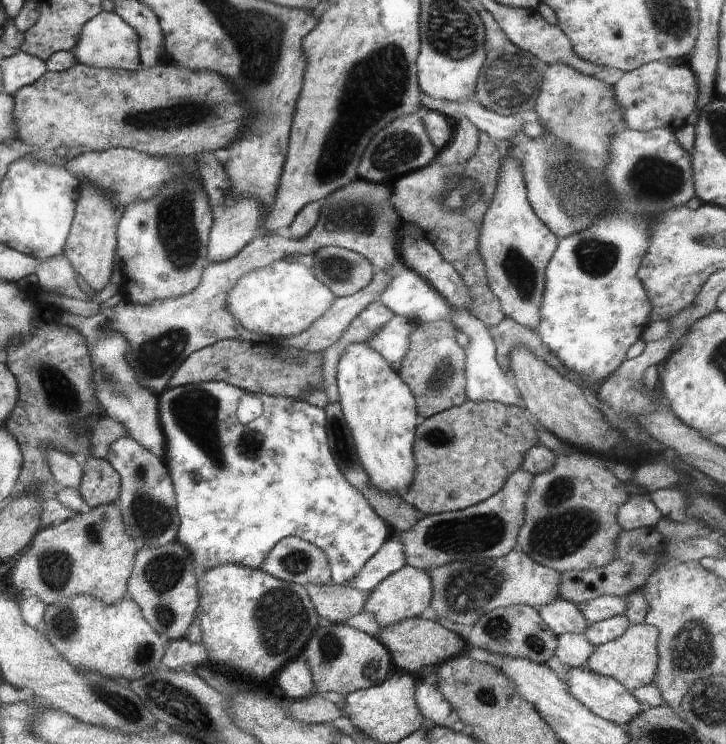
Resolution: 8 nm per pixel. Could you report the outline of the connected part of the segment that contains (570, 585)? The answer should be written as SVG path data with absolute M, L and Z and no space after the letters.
M637 528L620 532L618 546L616 546L616 558L612 564L594 570L570 570L561 572L560 597L575 605L582 606L588 600L594 600L598 596L615 596L627 599L634 592L638 592L648 582L648 578L654 571L666 561L666 539L656 528Z

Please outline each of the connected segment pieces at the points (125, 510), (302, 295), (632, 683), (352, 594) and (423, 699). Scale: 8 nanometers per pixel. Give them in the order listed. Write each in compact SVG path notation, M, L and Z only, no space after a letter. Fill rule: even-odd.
M128 435L116 438L110 444L105 459L120 475L121 491L118 500L122 520L128 536L136 542L136 547L161 547L177 540L180 518L172 478L165 463Z
M297 260L276 262L270 268L242 276L226 296L230 316L248 332L261 339L290 338L314 324L335 300L335 294L320 283L314 273Z
M630 623L620 638L614 638L610 642L594 647L594 652L590 654L586 668L598 676L614 678L628 691L652 685L656 664L658 664L659 634L660 632L655 626L646 623Z
M336 583L309 584L306 590L316 612L331 624L346 624L352 616L360 614L366 604L365 593Z
M427 679L415 690L415 702L427 723L432 722L434 726L442 727L452 714L450 702L438 692L436 682L432 679Z

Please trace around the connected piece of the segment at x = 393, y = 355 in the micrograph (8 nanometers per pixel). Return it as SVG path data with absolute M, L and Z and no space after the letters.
M392 315L388 324L361 343L370 350L376 350L388 362L388 366L397 371L410 350L410 334L414 330L412 324L413 321L405 316Z

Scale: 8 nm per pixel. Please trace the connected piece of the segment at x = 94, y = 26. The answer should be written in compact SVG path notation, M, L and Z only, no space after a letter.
M101 11L80 30L73 49L76 63L99 69L139 71L142 68L138 50L138 34L114 11Z

